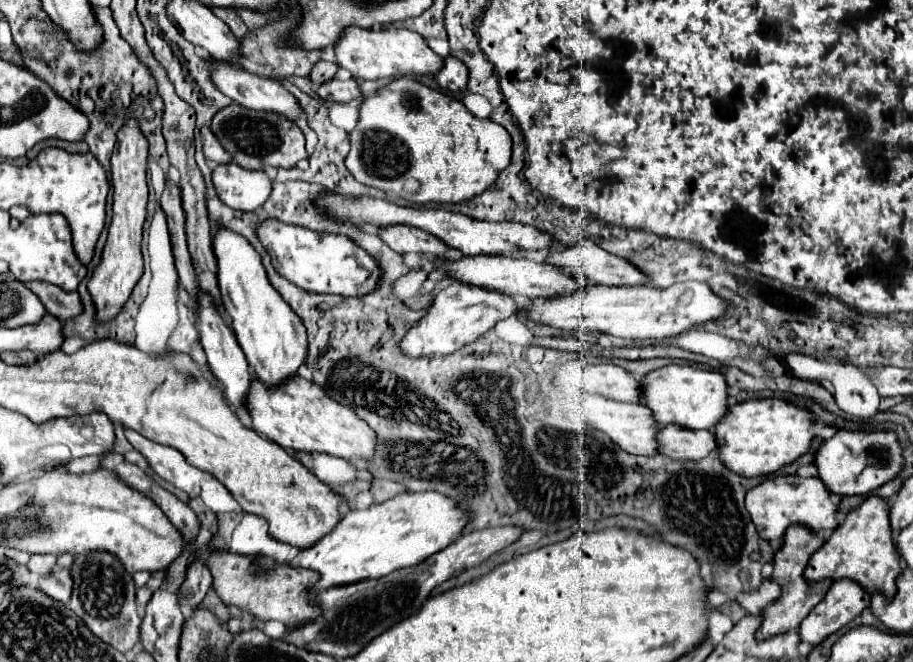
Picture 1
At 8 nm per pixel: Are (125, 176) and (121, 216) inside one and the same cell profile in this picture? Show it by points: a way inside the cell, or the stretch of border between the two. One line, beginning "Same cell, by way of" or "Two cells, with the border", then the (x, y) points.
Same cell, by way of (124, 196)

